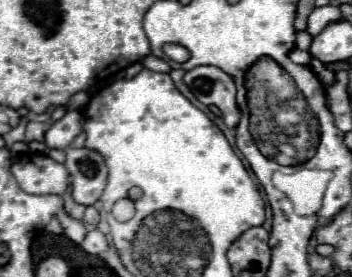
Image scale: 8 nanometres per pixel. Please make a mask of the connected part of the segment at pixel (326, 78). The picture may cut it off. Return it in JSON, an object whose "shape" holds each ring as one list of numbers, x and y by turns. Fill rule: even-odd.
{"shape":[[312,57,312,68,316,70,314,72,319,78,321,78,320,80,324,85,328,86,333,84,335,80,335,73,327,67,320,67,320,61,318,61,318,59,314,59,314,57]]}

